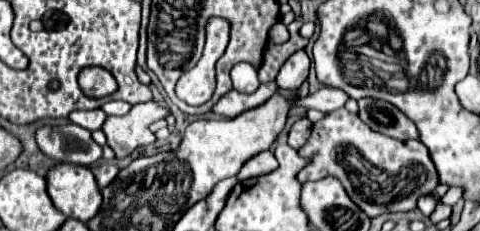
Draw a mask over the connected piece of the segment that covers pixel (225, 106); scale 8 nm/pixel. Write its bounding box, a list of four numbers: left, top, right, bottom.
[212,82,276,118]

